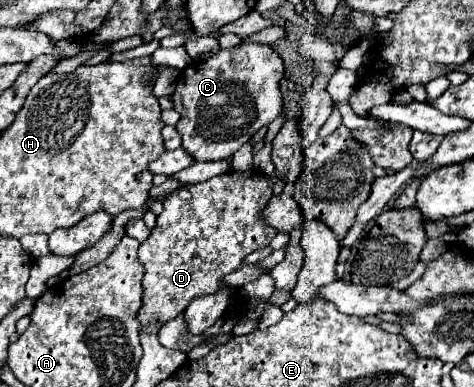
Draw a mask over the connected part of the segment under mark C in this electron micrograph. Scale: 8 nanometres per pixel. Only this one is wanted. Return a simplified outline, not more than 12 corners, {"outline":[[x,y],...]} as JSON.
{"outline":[[248,40],[172,94],[194,162],[232,158],[282,112],[284,64]]}

